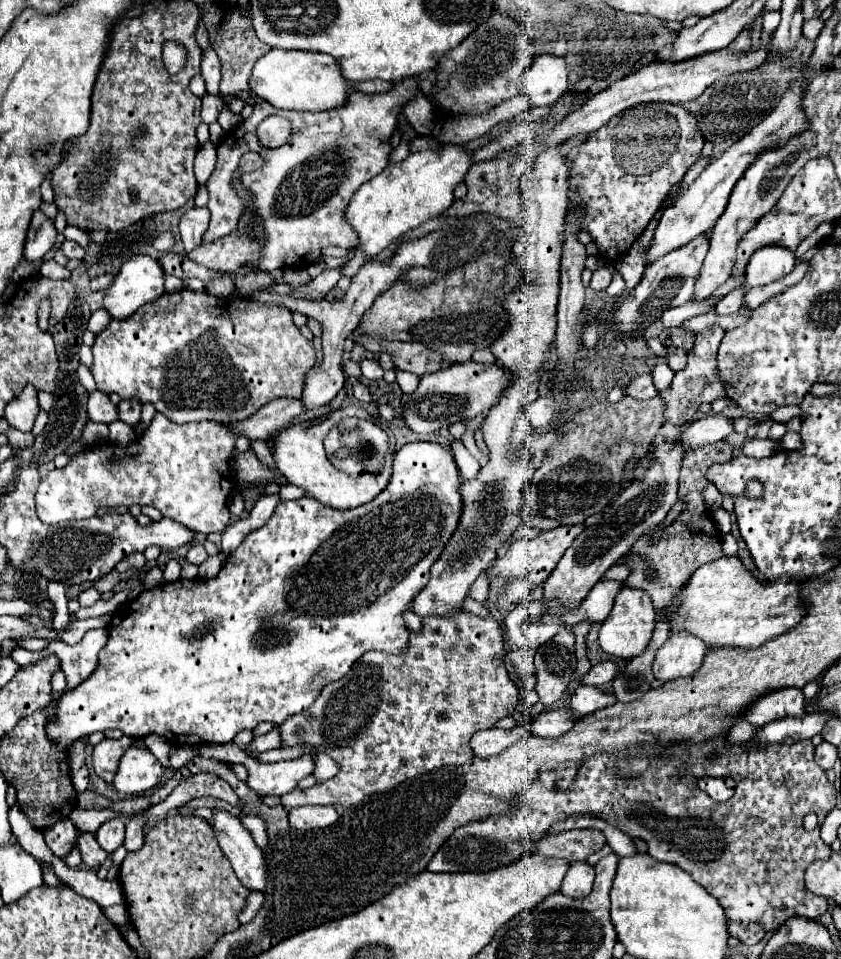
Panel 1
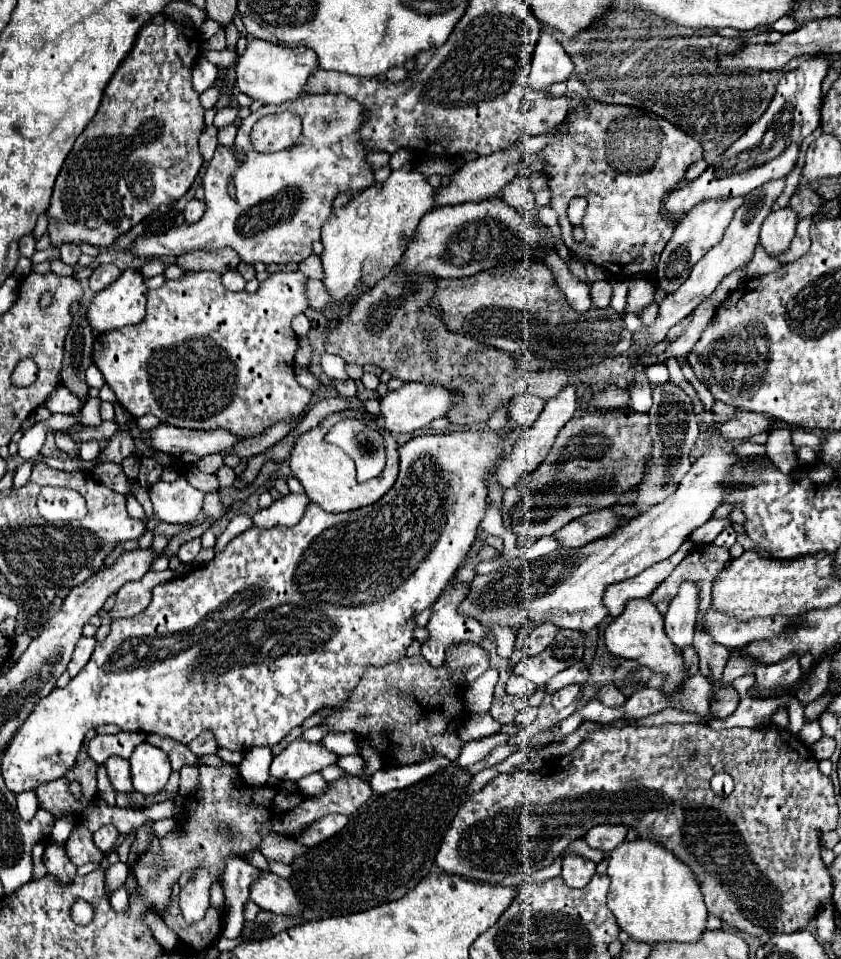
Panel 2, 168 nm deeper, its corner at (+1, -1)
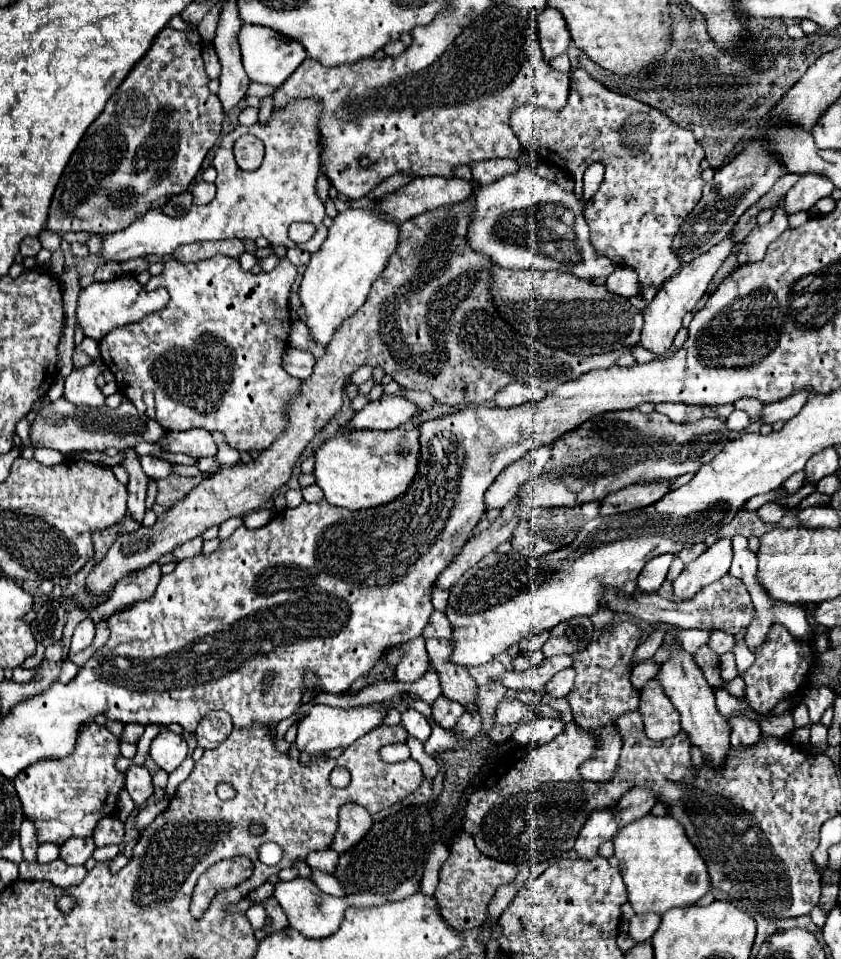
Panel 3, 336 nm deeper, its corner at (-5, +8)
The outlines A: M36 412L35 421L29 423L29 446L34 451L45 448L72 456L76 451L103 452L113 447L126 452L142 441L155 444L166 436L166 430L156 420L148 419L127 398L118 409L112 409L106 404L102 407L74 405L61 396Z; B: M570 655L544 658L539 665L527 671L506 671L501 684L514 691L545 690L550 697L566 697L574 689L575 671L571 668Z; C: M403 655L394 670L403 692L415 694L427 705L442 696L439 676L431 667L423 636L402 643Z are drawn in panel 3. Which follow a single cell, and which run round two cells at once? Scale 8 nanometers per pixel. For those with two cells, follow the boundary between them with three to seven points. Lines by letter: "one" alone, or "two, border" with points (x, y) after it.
A: one
B: two, border (570, 667), (567, 666), (559, 670), (544, 685), (544, 689)
C: two, border (431, 667), (417, 679), (401, 682)

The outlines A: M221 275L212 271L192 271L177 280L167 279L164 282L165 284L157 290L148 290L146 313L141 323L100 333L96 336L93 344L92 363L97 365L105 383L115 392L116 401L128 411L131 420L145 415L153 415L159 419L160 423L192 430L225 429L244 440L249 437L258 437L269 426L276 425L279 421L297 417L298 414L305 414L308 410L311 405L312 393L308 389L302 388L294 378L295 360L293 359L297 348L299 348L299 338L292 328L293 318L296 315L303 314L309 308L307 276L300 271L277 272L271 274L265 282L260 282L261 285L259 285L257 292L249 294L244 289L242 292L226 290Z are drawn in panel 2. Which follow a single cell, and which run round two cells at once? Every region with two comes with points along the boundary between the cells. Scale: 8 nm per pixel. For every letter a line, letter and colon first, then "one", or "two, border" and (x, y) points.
A: one

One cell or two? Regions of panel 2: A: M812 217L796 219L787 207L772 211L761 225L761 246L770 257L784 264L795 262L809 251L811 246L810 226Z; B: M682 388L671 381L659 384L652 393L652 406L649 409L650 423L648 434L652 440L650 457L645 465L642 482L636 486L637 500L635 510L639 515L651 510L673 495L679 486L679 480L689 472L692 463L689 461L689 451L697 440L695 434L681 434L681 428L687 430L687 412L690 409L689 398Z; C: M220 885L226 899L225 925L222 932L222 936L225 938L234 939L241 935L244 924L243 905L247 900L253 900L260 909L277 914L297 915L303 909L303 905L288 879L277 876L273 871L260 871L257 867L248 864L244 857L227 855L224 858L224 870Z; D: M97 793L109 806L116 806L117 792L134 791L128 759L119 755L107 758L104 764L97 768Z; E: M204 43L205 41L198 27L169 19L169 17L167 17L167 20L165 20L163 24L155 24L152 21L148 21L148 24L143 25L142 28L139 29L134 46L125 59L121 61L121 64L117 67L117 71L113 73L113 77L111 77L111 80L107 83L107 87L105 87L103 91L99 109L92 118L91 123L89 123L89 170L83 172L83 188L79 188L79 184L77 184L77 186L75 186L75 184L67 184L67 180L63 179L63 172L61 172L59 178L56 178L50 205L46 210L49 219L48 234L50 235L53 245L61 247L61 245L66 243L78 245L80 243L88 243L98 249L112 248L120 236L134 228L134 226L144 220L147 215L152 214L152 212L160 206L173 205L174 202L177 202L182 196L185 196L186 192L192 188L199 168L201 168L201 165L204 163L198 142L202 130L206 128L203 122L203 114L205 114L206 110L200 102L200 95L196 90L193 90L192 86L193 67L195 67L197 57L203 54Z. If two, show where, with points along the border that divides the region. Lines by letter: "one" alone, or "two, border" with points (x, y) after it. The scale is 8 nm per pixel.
A: two, border (798, 222), (795, 225), (794, 235), (788, 247), (777, 258)
B: one
C: two, border (260, 871), (249, 885), (250, 899)
D: two, border (104, 764), (105, 774), (116, 792)
E: one

